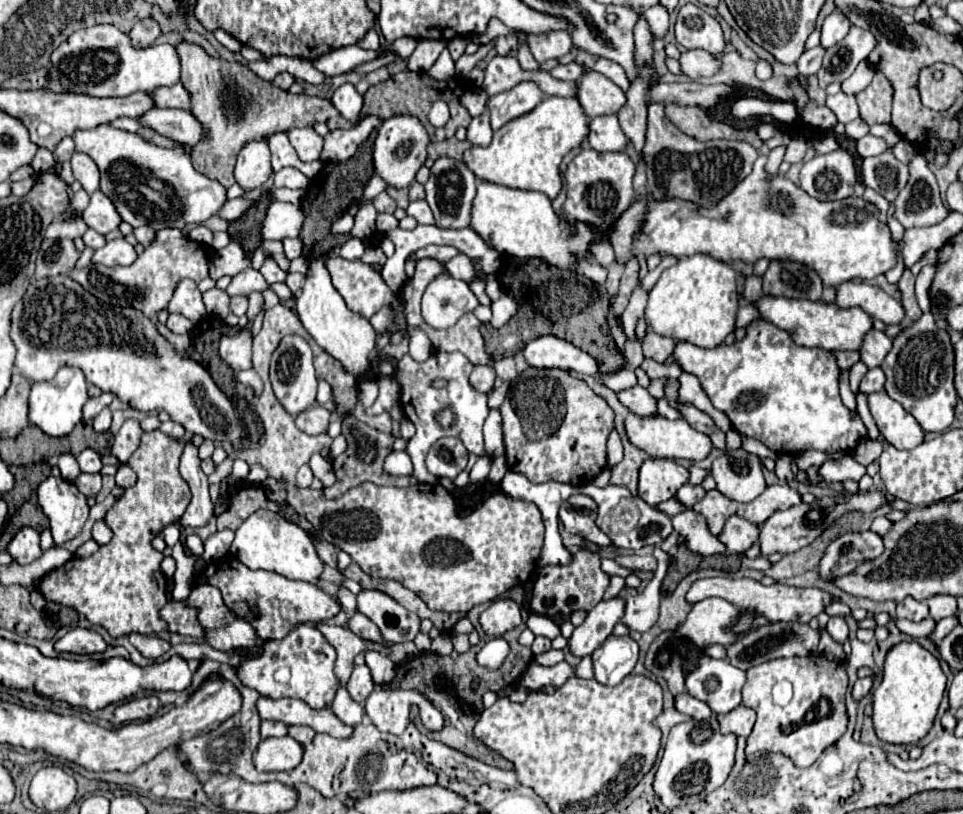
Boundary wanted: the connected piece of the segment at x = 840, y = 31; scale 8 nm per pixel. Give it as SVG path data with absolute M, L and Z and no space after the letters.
M833 11L821 29L821 47L829 49L831 45L839 43L847 33L849 33L849 19L845 19L845 15L841 15L841 11Z

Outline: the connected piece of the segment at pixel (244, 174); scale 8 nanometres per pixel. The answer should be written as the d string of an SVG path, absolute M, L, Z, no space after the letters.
M253 139L249 141L239 157L237 157L237 167L235 167L235 179L237 183L245 189L257 189L271 177L271 151L267 145L267 139Z

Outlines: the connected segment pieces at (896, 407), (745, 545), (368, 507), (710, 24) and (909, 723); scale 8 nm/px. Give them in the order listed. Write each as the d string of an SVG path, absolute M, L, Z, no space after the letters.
M885 391L869 395L869 409L887 443L897 449L913 449L923 441L923 429L915 417L903 411L903 405L893 401Z
M733 515L727 519L725 523L725 531L719 537L725 547L729 547L729 553L741 553L747 551L753 543L757 543L759 539L759 527Z
M361 483L339 499L325 499L323 491L287 491L287 503L303 515L325 539L337 549L351 555L351 559L367 573L379 579L395 579L407 589L415 591L431 611L445 613L467 613L479 603L493 601L515 585L521 585L529 579L535 569L535 563L541 555L543 543L543 521L541 511L535 503L525 503L509 499L503 493L495 493L471 515L461 517L453 495L441 485L419 483L417 487L381 487L375 483Z
M691 3L679 9L675 37L685 49L705 49L713 55L721 55L725 49L721 25L709 13Z
M901 641L891 647L885 657L881 685L873 691L873 727L877 737L885 743L917 745L933 727L945 681L939 659L917 641Z

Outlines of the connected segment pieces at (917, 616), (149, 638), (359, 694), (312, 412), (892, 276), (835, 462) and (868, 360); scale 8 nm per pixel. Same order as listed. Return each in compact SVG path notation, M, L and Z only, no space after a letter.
M907 597L905 601L897 603L897 617L899 619L909 619L909 621L921 621L929 615L927 603L915 601L913 597Z
M131 633L131 635L129 635L129 641L131 641L131 645L133 645L143 657L149 657L149 659L161 657L161 655L171 647L169 641L163 641L163 639L157 637L157 635Z
M355 665L353 667L353 673L345 685L345 689L349 691L351 699L355 699L357 703L365 703L365 699L369 697L369 693L375 689L373 681L371 681L371 675L369 675L369 667L365 665Z
M319 405L319 407L311 407L309 411L303 411L301 415L297 415L295 423L297 427L301 427L301 431L309 435L321 435L321 433L327 433L329 417L331 417L331 411Z
M899 252L899 257L897 258L897 265L893 269L887 271L885 275L887 280L891 284L897 284L903 272L904 272L904 263L903 263L902 254L901 252Z
M843 455L841 459L827 459L823 465L819 465L817 473L827 483L835 483L835 481L841 483L845 479L859 481L865 475L865 467L857 463L851 455Z
M871 329L865 333L863 337L863 343L861 343L861 349L859 349L859 355L861 355L861 361L873 369L873 367L879 367L885 359L885 355L889 353L889 347L891 347L891 339L883 333L883 331L877 331L877 329Z

